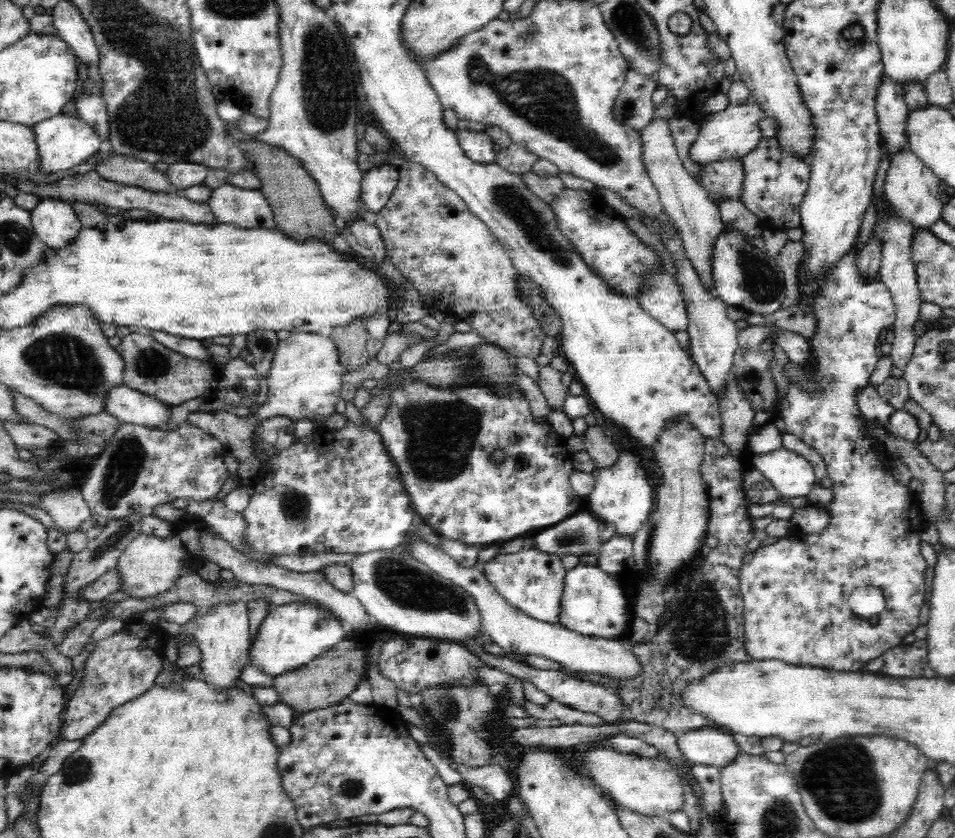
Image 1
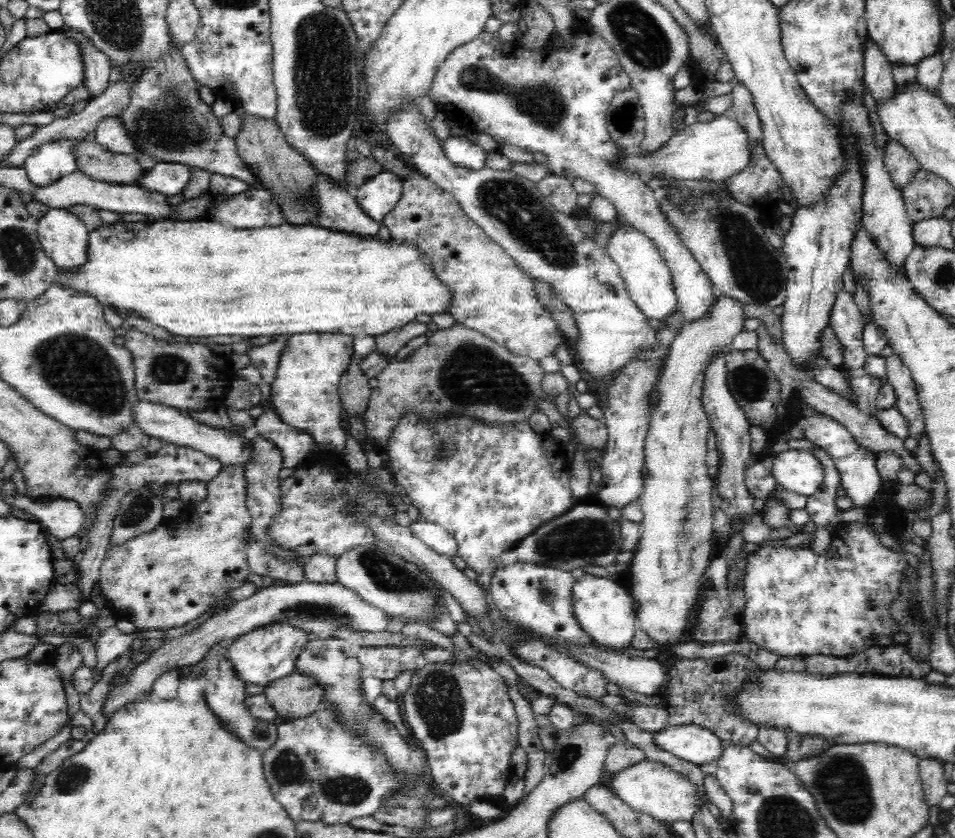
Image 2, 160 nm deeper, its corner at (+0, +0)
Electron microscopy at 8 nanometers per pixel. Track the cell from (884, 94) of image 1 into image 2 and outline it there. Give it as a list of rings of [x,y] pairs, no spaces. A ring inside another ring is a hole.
[[[869,36],[863,43],[863,49],[863,80],[870,87],[874,100],[884,100],[888,96],[894,96],[892,65],[886,59],[886,55]]]

